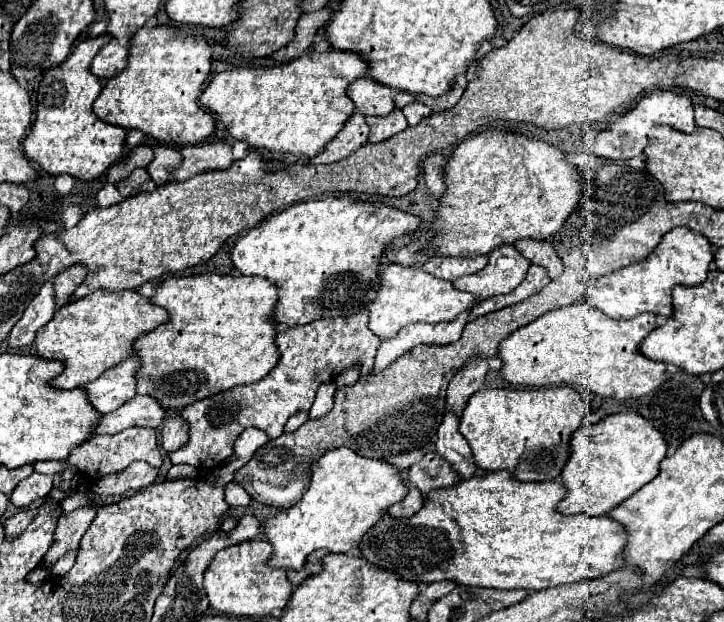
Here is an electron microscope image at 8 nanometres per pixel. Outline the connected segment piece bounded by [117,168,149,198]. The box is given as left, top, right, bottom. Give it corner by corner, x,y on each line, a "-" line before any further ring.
135,168
135,172
131,172
125,180
117,182
117,190
121,192
121,196
125,196
125,198
127,198
127,196
131,196
131,194
139,192
139,190
141,190
141,186
143,186
145,182
149,182
147,172
145,172
143,168

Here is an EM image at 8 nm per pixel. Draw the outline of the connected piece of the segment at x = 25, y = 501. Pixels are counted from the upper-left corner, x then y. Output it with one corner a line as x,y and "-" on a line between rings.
33,472
29,478
21,480
15,488
15,492
11,494
11,502
17,508
25,508
31,506
43,498
47,498
47,494
53,488
53,478
45,476
45,474
37,474

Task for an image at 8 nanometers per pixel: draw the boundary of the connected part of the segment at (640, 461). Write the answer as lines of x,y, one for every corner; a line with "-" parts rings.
621,412
603,418
595,426
579,428
573,432
571,456
561,472
561,482
567,488
565,498
559,502
561,514
589,514
605,516
609,510
627,500
647,482
659,474
659,464
665,458
667,444
661,432
635,412

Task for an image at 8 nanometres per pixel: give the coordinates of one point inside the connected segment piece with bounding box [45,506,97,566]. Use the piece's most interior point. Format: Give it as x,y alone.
70,528

